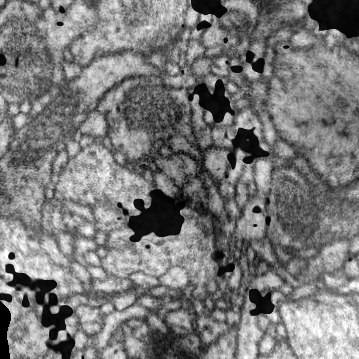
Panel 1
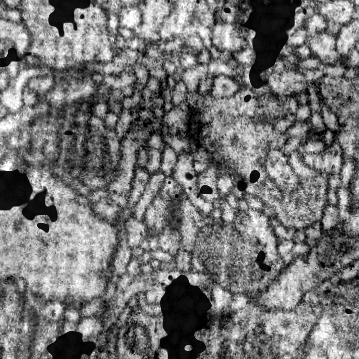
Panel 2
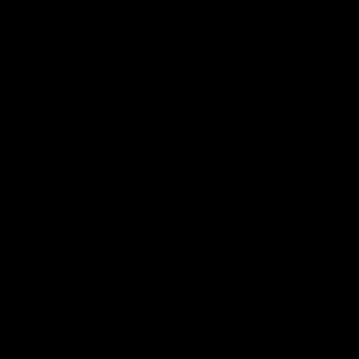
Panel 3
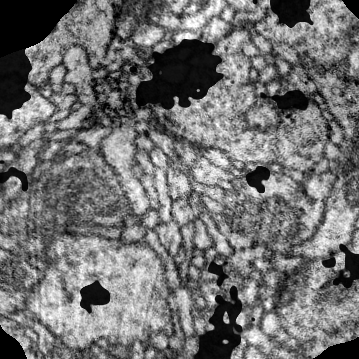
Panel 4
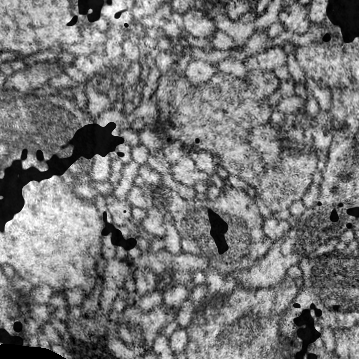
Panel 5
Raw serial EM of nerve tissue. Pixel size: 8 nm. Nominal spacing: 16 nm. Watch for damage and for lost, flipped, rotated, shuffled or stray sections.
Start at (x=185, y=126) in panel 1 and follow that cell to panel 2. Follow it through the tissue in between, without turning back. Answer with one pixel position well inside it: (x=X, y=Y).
(x=242, y=256)

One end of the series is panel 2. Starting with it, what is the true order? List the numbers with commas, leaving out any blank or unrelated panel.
2, 5, 4, 1

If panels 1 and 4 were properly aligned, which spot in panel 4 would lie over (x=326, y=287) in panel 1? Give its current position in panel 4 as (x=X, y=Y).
(x=9, y=148)

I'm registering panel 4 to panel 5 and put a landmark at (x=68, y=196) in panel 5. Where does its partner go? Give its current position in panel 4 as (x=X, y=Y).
(x=120, y=250)

